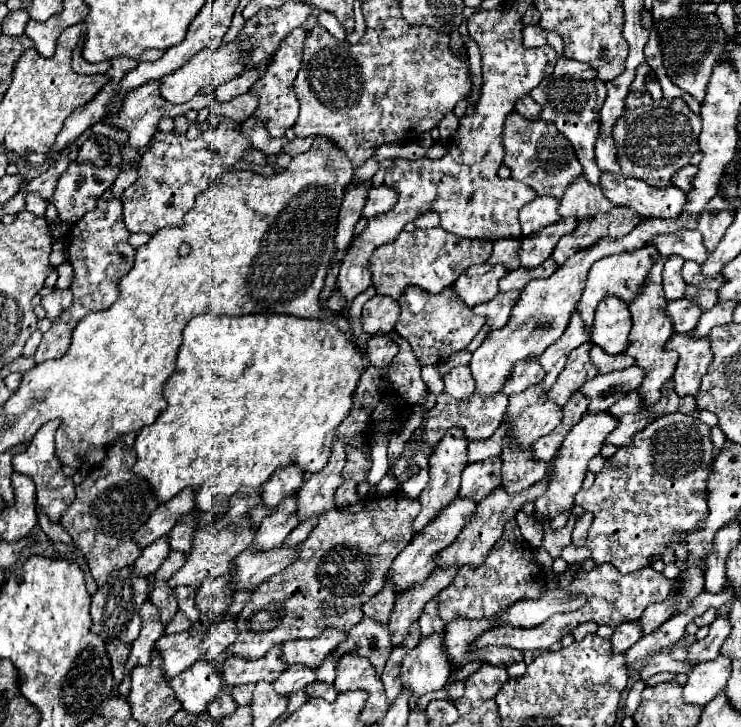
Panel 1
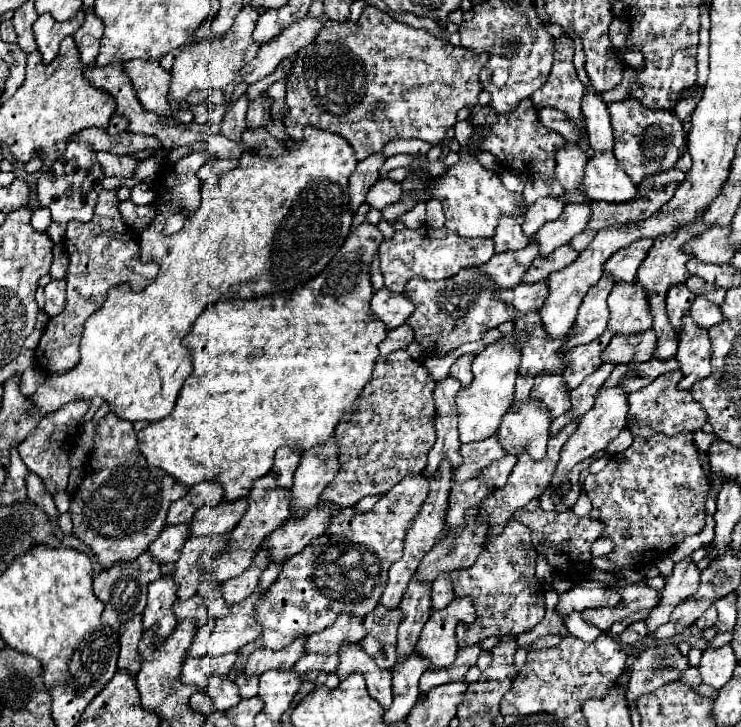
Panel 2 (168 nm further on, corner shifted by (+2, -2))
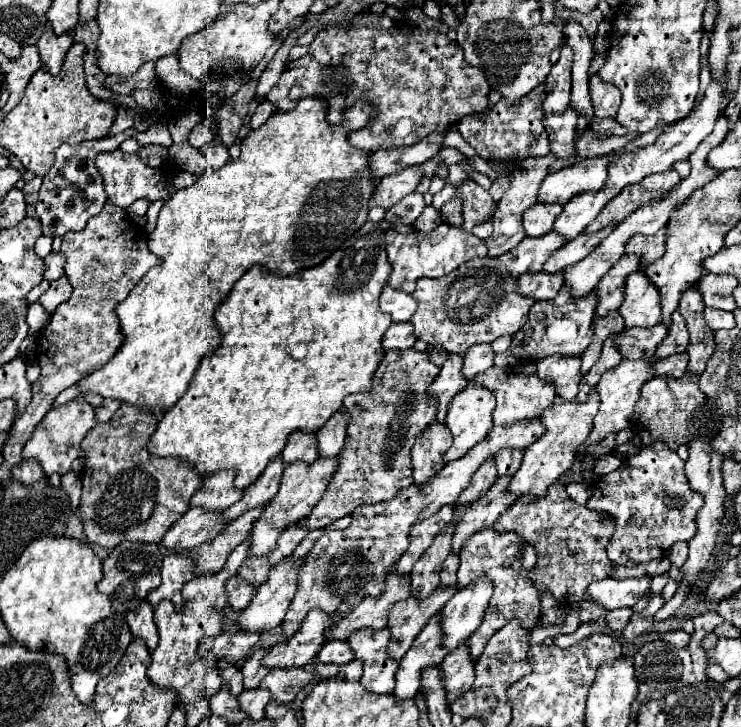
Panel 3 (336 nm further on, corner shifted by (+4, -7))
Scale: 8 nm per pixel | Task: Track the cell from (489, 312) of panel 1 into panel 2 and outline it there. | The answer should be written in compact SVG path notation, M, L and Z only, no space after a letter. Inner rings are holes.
M536 282L536 284L518 284L514 288L498 288L498 298L502 298L504 302L510 302L518 314L522 316L530 310L540 310L542 302L548 298L548 282Z

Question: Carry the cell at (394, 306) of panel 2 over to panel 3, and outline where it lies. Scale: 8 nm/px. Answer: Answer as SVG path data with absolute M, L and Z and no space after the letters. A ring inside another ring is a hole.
M384 287L382 295L380 295L380 311L388 313L394 323L410 321L410 317L416 311L416 301L412 299L412 295L400 293L392 287Z

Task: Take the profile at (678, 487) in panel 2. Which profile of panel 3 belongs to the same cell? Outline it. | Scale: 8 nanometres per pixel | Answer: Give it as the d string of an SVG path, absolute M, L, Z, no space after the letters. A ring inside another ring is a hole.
M652 443L648 447L642 447L636 455L624 457L620 469L598 479L594 493L586 503L588 509L608 511L614 517L616 531L608 543L608 557L612 563L624 567L658 559L666 555L676 541L690 541L696 533L696 513L700 511L700 505L704 505L704 497L690 489L684 475L684 461L676 455L676 451L668 449L666 443Z

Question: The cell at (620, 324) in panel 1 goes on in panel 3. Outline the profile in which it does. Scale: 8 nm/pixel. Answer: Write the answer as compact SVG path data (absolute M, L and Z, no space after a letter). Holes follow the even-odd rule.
M634 271L626 279L624 301L618 313L626 321L626 329L650 329L660 323L660 295L642 271Z

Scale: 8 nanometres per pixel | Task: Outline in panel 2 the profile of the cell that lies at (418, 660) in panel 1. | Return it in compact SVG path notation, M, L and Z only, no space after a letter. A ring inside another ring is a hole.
M454 598L446 608L434 610L430 620L424 624L420 640L416 644L418 654L430 662L430 670L438 670L454 662L458 644L456 644L456 626L470 624L476 620L472 598Z

